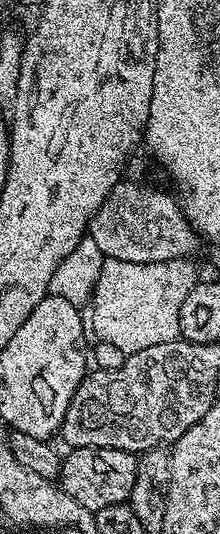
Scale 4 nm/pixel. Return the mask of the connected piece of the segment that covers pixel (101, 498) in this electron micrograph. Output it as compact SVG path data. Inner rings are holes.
M77 447L68 450L66 453L68 455L64 454L61 459L57 482L65 493L69 493L69 497L73 497L81 505L85 505L85 509L94 513L109 505L127 503L130 500L137 460L132 452L122 451L121 449L105 449L104 447Z

